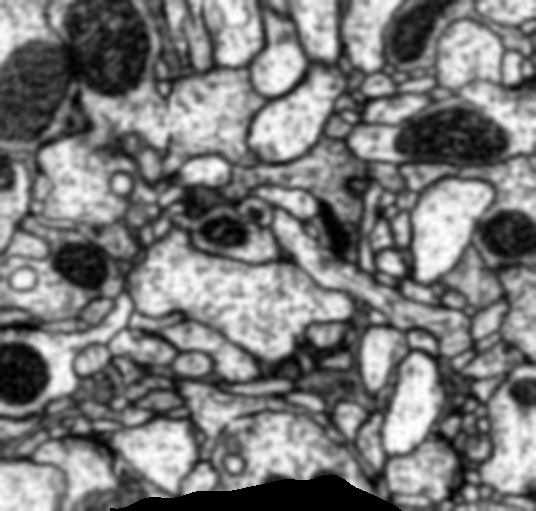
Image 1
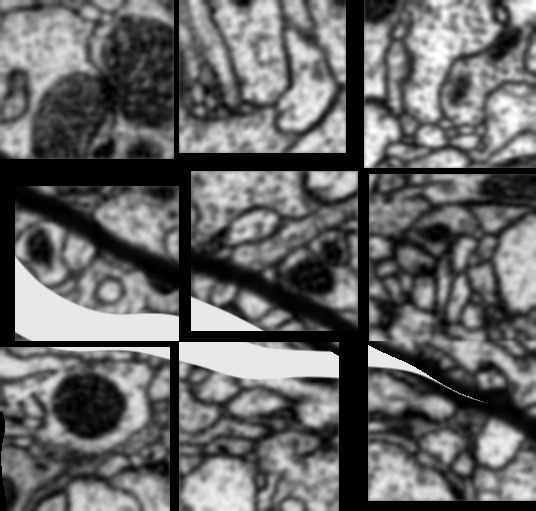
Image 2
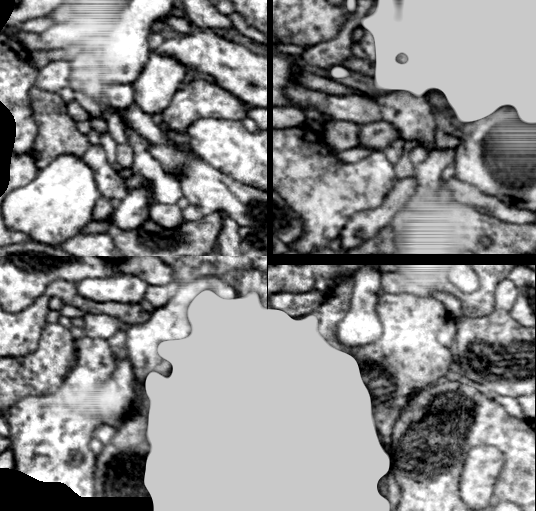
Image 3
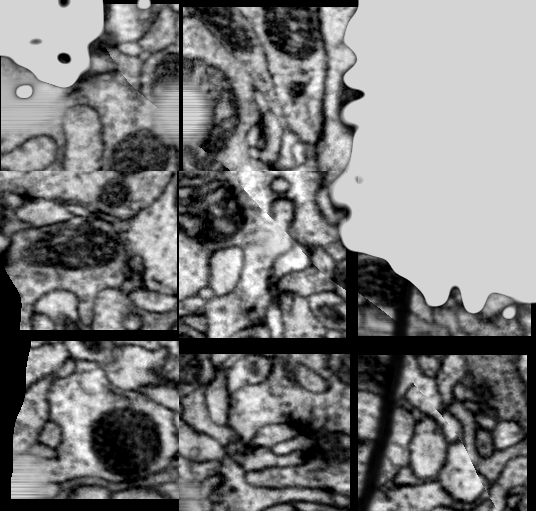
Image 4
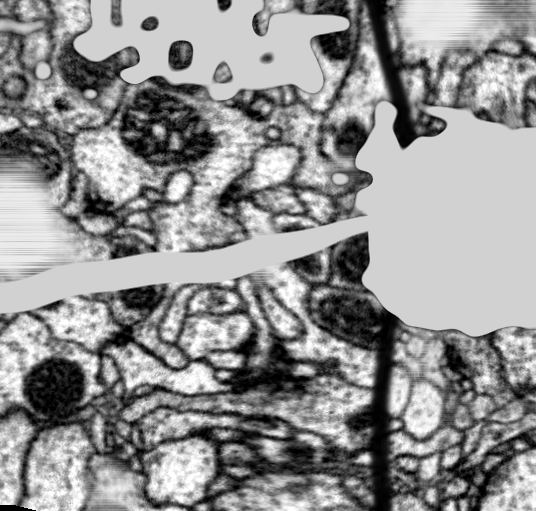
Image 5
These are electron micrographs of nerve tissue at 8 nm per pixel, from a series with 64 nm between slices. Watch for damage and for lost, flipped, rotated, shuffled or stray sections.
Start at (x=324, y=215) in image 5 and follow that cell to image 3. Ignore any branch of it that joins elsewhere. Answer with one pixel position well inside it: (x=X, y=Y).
(x=228, y=240)

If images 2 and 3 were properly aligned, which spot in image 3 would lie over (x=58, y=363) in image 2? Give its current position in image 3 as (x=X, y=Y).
(x=505, y=211)

